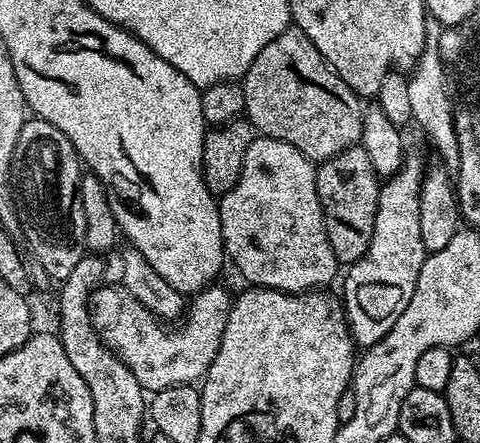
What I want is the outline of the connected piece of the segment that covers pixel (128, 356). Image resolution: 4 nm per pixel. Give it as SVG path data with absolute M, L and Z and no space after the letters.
M101 284L92 291L90 309L92 323L100 339L134 372L138 384L146 392L170 388L174 385L196 384L208 373L210 364L220 347L226 320L230 316L234 298L220 287L207 286L191 299L183 315L181 330L167 330L165 323L152 313L123 284Z

